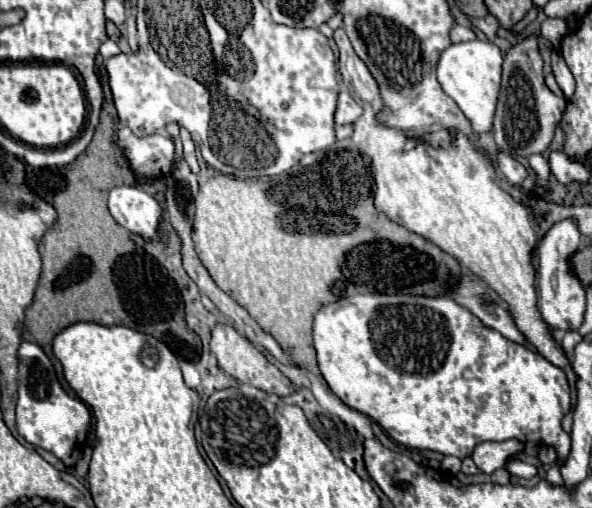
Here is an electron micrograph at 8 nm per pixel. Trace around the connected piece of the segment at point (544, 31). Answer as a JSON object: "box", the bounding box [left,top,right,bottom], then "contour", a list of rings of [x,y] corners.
{"box":[540,19,566,49],"contour":[[[544,19],[542,21],[540,37],[550,41],[554,49],[560,47],[560,41],[564,35],[566,35],[566,21],[558,21],[558,19]]]}

